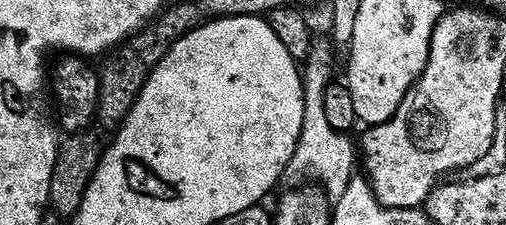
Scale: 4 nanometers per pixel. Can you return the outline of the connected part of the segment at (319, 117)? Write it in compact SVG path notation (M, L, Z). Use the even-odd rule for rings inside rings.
M320 42L313 43L312 54L303 65L302 75L304 78L302 134L294 150L294 158L288 163L287 175L289 177L320 176L319 183L326 189L329 201L335 202L342 198L342 194L346 194L346 186L350 186L354 169L352 169L352 136L336 132L334 127L330 126L323 110L323 98L330 85L326 45Z

